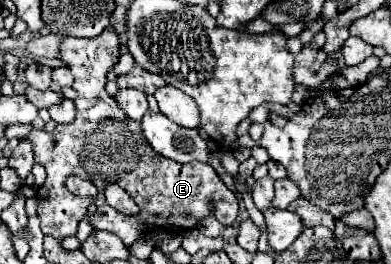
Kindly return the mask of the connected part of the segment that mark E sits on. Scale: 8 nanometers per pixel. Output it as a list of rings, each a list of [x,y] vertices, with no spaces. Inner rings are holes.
[[[109,25],[105,33],[91,39],[65,37],[59,45],[59,59],[73,71],[75,97],[75,121],[71,125],[57,125],[53,133],[33,129],[27,139],[33,143],[35,161],[47,169],[45,183],[37,189],[37,217],[41,219],[41,231],[55,239],[65,239],[77,233],[79,221],[87,215],[87,205],[95,203],[97,213],[89,217],[93,229],[105,229],[131,247],[147,231],[165,229],[171,235],[197,229],[205,217],[213,214],[217,221],[229,226],[235,221],[239,211],[239,201],[231,189],[219,179],[209,163],[189,163],[181,165],[169,161],[153,151],[141,133],[141,123],[129,119],[115,99],[105,91],[107,73],[119,61],[121,41],[115,29]],[[69,175],[79,175],[89,179],[97,189],[97,197],[77,197],[67,191],[65,179]],[[117,183],[125,189],[131,199],[139,205],[141,213],[137,217],[127,217],[105,201],[105,187]],[[207,201],[215,201],[215,209],[207,207]]]

